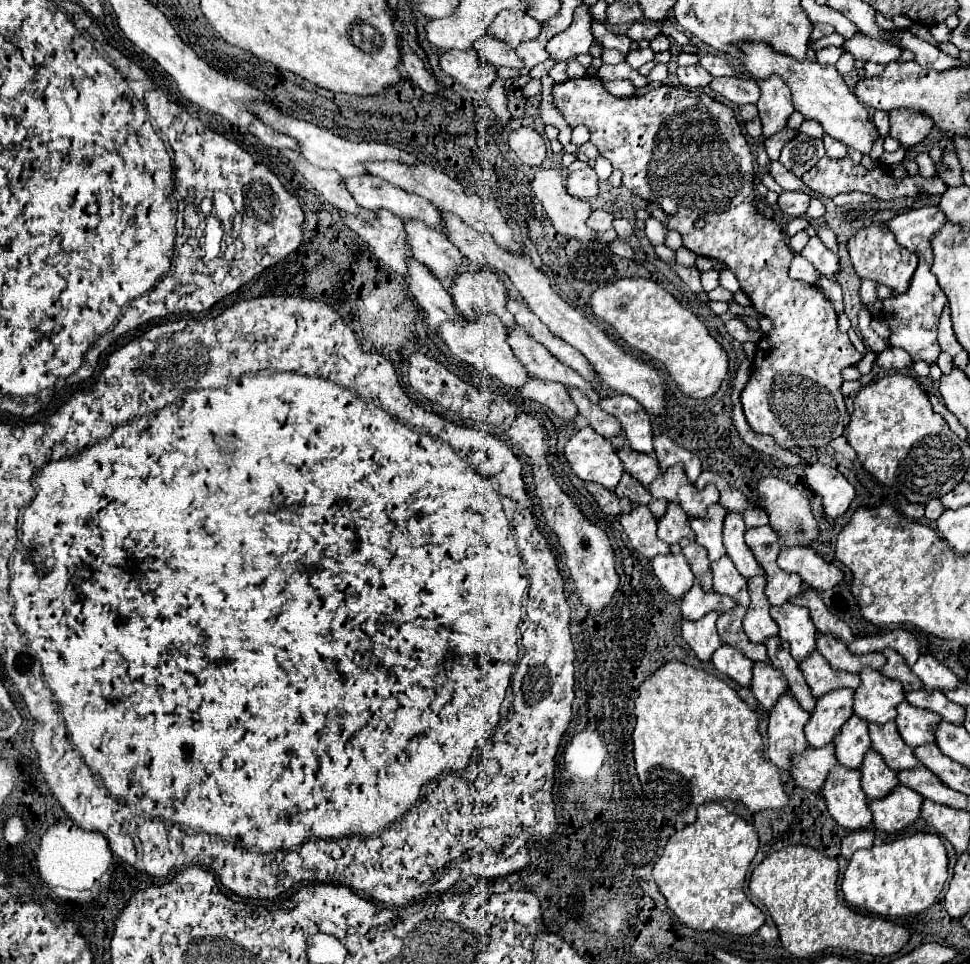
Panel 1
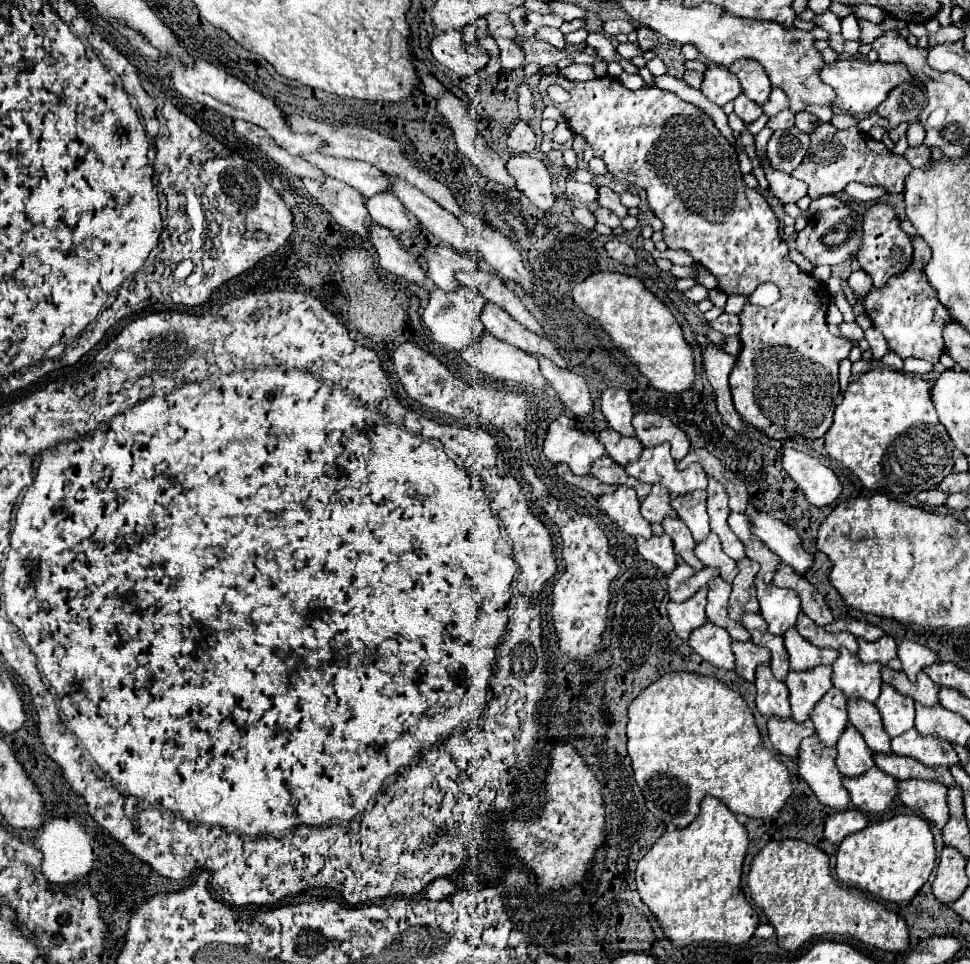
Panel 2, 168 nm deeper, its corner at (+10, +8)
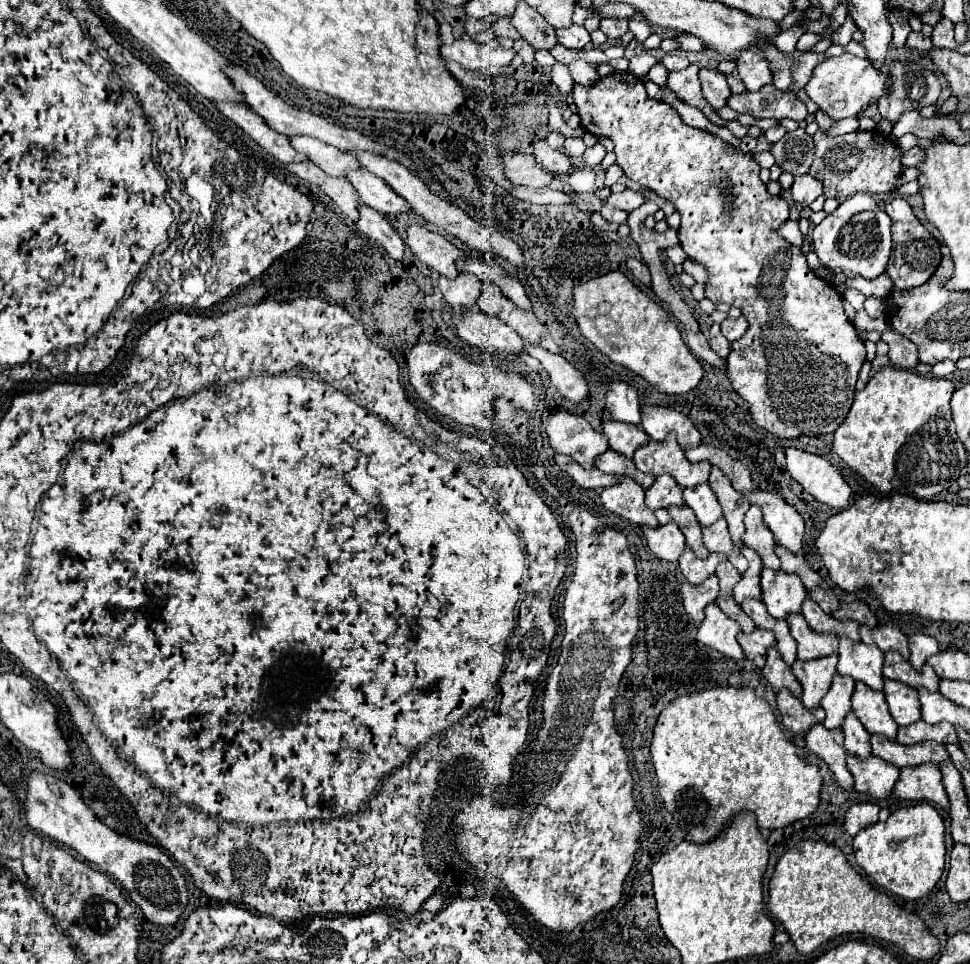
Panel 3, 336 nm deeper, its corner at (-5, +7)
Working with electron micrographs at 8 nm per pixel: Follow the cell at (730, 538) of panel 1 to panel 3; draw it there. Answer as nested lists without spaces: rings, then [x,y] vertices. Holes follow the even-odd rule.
[[[713,466],[711,470],[711,478],[709,478],[709,486],[713,488],[721,508],[723,508],[723,516],[729,522],[729,532],[731,538],[735,542],[737,548],[745,548],[743,542],[743,534],[745,534],[745,526],[743,526],[743,516],[749,510],[749,502],[743,494],[739,494],[731,482],[727,480],[727,476]]]

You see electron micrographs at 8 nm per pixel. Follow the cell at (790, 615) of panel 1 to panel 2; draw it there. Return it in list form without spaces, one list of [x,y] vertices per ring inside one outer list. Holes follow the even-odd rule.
[[[760,577],[754,579],[760,603],[760,615],[768,623],[768,631],[774,635],[784,635],[786,629],[796,625],[800,609],[800,597],[792,589],[776,587],[774,583],[764,583]]]

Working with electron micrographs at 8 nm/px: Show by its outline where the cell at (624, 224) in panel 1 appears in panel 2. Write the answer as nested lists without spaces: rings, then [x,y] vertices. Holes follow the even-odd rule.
[[[598,207],[598,209],[594,211],[594,217],[596,217],[598,223],[604,223],[604,225],[608,225],[608,227],[612,227],[612,229],[616,229],[616,227],[620,225],[620,219],[618,219],[610,209],[604,209],[604,207]]]

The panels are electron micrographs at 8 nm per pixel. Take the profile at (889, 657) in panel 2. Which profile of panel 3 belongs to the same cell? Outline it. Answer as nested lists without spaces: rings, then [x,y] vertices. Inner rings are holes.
[[[861,626],[861,640],[865,644],[875,644],[881,652],[897,650],[905,660],[909,660],[907,636],[893,626],[877,626],[875,630],[867,630],[867,626]]]

